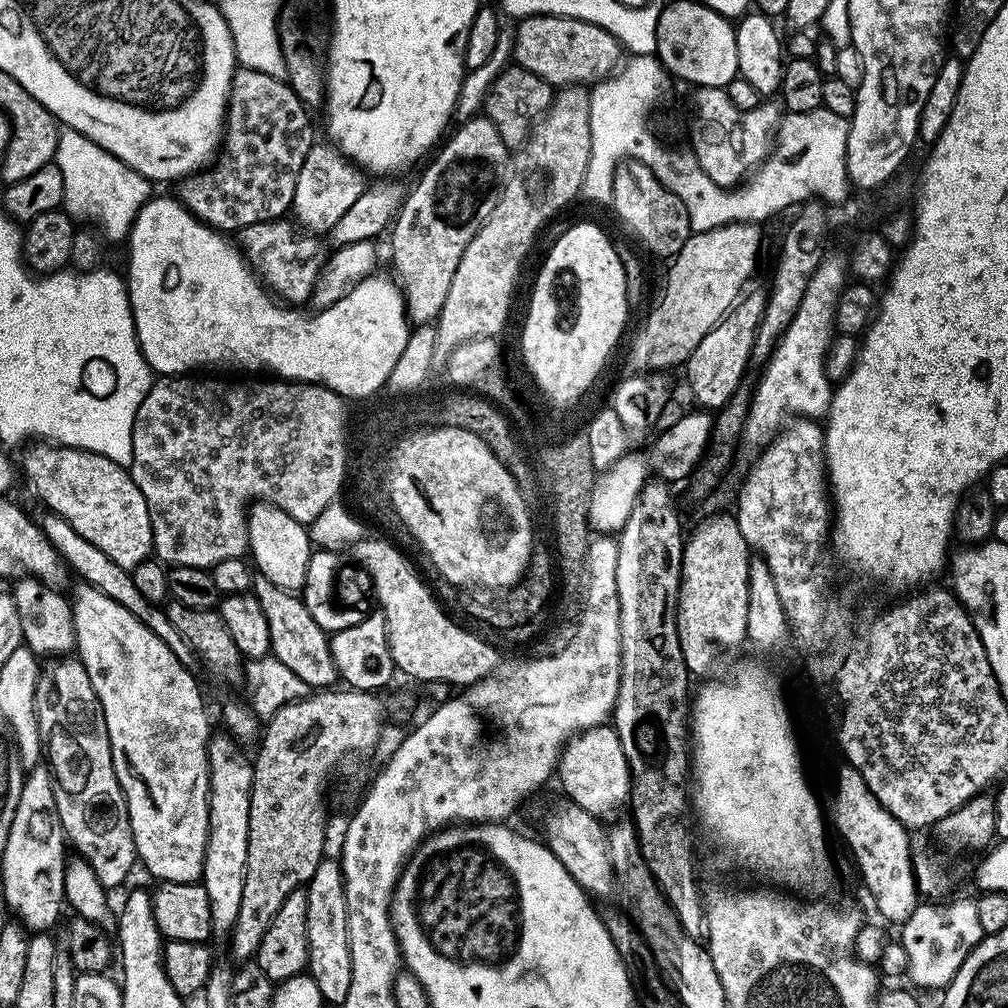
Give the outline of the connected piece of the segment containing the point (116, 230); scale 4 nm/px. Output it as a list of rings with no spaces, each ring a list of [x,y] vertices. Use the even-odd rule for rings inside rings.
[[[63,129],[59,136],[58,150],[56,151],[55,165],[63,176],[64,198],[63,207],[72,216],[98,216],[98,222],[103,232],[112,240],[123,241],[132,228],[137,214],[142,206],[151,197],[151,181],[138,174],[132,167],[126,166],[120,159],[114,158],[106,150],[102,150],[96,143],[91,142],[85,135],[78,134],[72,129]]]

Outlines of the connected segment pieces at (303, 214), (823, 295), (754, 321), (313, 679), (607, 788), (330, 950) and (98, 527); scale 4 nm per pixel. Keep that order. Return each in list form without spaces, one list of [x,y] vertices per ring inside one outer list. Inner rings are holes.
[[[328,142],[313,143],[302,169],[298,172],[298,181],[292,199],[292,212],[301,229],[311,235],[324,236],[333,228],[338,219],[354,206],[368,187],[365,173],[352,161],[341,155],[335,145]]]
[[[825,255],[824,261],[814,270],[806,294],[802,294],[802,303],[798,305],[798,314],[786,326],[780,335],[775,350],[762,366],[764,372],[756,389],[751,389],[748,402],[748,417],[740,435],[739,447],[751,454],[759,454],[777,432],[784,427],[786,418],[807,418],[819,421],[827,417],[832,405],[833,381],[828,381],[828,368],[824,359],[832,348],[832,336],[836,332],[836,303],[841,292],[849,283],[850,268],[844,265],[840,256]]]
[[[749,291],[741,295],[731,309],[712,329],[694,346],[686,361],[688,384],[692,387],[692,396],[704,410],[719,410],[731,400],[734,393],[741,391],[744,371],[750,368],[752,347],[758,326],[764,313],[765,293]]]
[[[253,575],[252,592],[258,598],[258,606],[262,606],[262,614],[266,614],[266,623],[270,626],[271,655],[275,656],[282,666],[294,670],[302,682],[308,684],[312,690],[328,690],[337,683],[336,667],[332,657],[332,645],[329,633],[314,622],[310,610],[306,610],[303,599],[297,593],[282,590],[280,586],[274,586],[264,576]]]
[[[607,723],[597,728],[588,728],[585,732],[577,732],[564,746],[558,765],[558,780],[564,787],[569,801],[591,816],[605,818],[615,808],[625,807],[630,796],[630,781],[628,779],[628,763],[626,754],[622,754],[622,742],[618,738],[615,727]]]
[[[325,858],[306,885],[307,975],[314,978],[322,998],[329,1005],[343,1005],[350,990],[350,942],[346,938],[346,894],[339,859]]]
[[[36,442],[32,446],[24,456],[24,476],[32,483],[37,498],[45,504],[48,512],[56,512],[70,522],[86,542],[94,542],[94,546],[98,546],[98,550],[102,550],[102,554],[119,568],[131,570],[138,566],[138,562],[153,555],[150,510],[146,510],[146,498],[142,498],[142,490],[134,486],[131,471],[125,465],[115,464],[110,458],[85,452],[82,448],[66,448],[51,442]]]

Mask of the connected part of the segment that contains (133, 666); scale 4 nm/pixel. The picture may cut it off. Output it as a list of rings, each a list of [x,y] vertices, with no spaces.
[[[80,582],[77,583],[76,593],[71,593],[70,603],[72,606],[72,617],[74,618],[74,634],[76,635],[75,655],[82,662],[86,674],[90,674],[90,686],[94,686],[94,694],[98,694],[100,709],[106,722],[106,730],[110,738],[110,750],[114,762],[114,774],[124,791],[128,817],[130,818],[130,830],[134,834],[134,846],[139,863],[144,863],[144,868],[155,879],[160,882],[186,882],[187,884],[197,883],[204,874],[204,851],[208,841],[208,712],[204,709],[204,696],[196,685],[196,680],[191,676],[189,665],[178,662],[174,654],[170,654],[170,646],[162,642],[155,634],[150,634],[126,606],[118,606],[114,598],[106,598],[94,586]]]

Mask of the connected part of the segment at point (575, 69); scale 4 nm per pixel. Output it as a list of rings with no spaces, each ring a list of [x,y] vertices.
[[[525,16],[514,28],[512,60],[553,86],[595,86],[621,67],[618,38],[598,26],[565,16]]]

